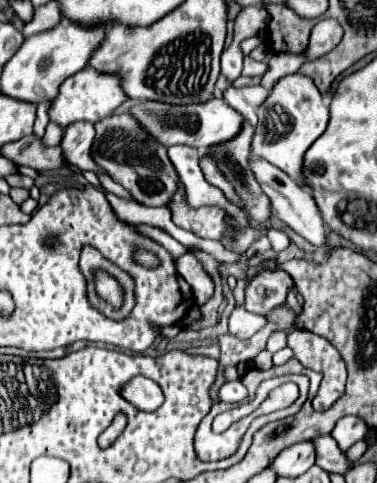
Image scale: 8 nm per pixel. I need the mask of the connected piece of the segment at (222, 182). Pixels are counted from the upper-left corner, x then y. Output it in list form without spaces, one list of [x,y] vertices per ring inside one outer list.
[[[201,154],[201,156],[199,156],[199,166],[201,166],[201,172],[203,172],[205,180],[207,180],[211,186],[219,188],[231,204],[235,204],[235,206],[239,206],[239,208],[243,208],[243,206],[245,206],[245,204],[241,204],[241,200],[239,200],[239,196],[235,194],[235,190],[233,190],[231,182],[221,174],[221,170],[217,168],[217,164],[213,162],[213,158],[211,158],[211,156]]]

